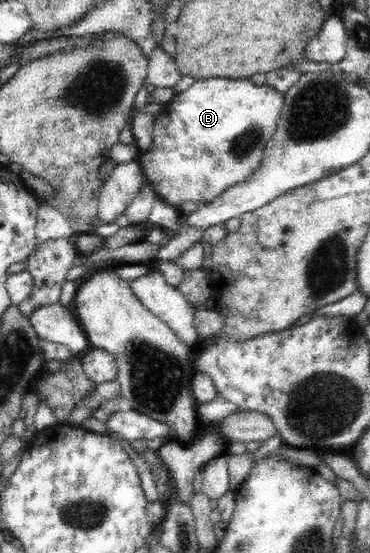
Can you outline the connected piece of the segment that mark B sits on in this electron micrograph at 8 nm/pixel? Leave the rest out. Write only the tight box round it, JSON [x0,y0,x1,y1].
[138,78,284,211]

